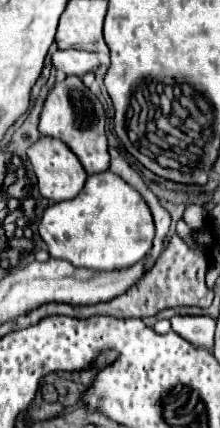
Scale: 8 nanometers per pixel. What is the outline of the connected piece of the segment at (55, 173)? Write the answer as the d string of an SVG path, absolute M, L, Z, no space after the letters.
M42 136L38 142L34 142L28 148L28 158L30 158L32 168L36 172L40 194L44 198L48 198L50 202L62 202L62 200L74 198L82 190L82 186L84 186L84 182L88 178L86 170L78 162L78 158L72 154L72 150L68 150L68 146L62 140Z

